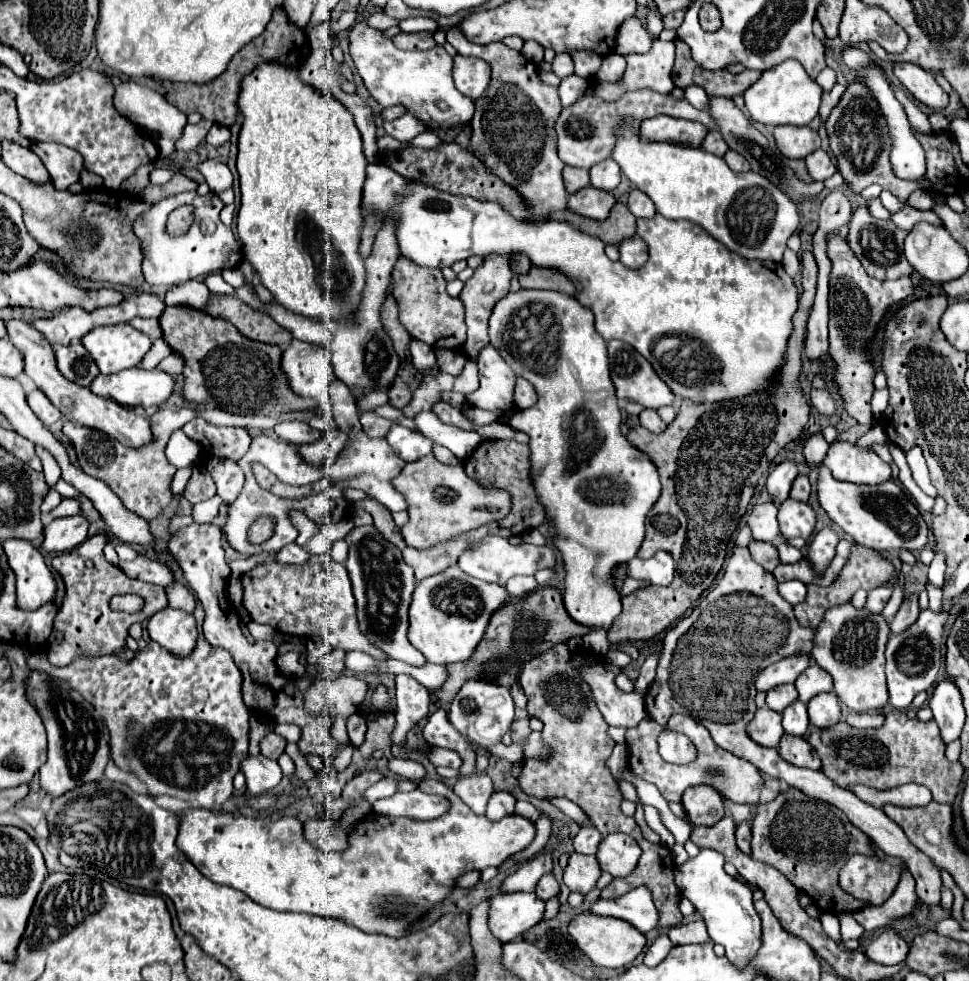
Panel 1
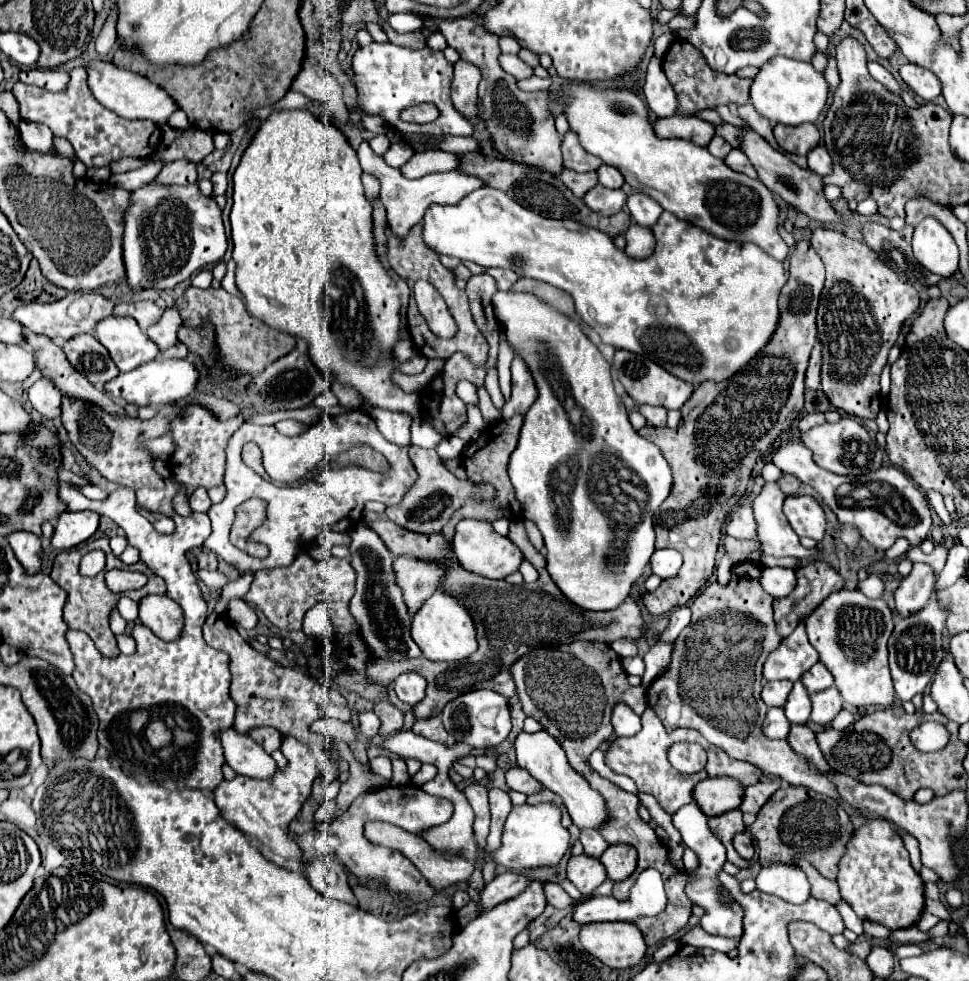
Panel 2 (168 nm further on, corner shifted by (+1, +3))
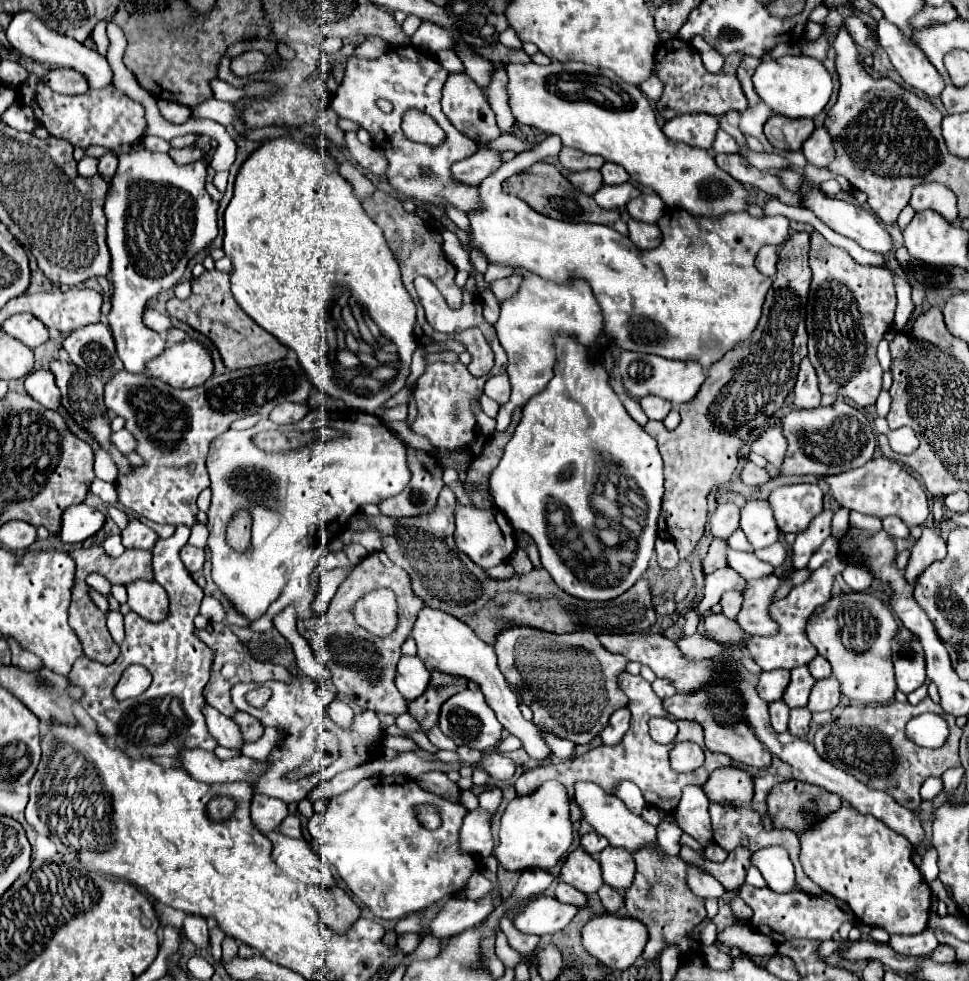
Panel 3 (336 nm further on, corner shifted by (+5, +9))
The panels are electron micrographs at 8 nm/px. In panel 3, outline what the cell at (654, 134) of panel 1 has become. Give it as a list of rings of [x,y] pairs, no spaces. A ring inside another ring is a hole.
[[[685,114],[681,118],[665,122],[663,126],[667,138],[675,142],[685,142],[693,148],[703,148],[707,152],[713,150],[717,130],[719,130],[719,120],[709,114]]]

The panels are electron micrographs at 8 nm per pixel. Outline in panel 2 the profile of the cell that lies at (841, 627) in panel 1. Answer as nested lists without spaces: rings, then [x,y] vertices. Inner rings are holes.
[[[839,590],[833,592],[823,604],[805,618],[807,636],[811,646],[819,652],[819,662],[827,666],[827,670],[835,678],[835,686],[841,692],[843,700],[851,706],[891,706],[895,702],[895,690],[887,666],[887,640],[893,630],[891,608],[885,600],[871,600],[859,590]]]

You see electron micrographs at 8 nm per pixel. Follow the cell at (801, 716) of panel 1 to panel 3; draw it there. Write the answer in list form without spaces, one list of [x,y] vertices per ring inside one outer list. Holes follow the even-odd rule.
[[[801,666],[801,668],[795,668],[791,670],[791,682],[785,690],[785,704],[789,708],[797,708],[797,706],[807,706],[807,700],[809,700],[809,692],[815,684],[815,678],[809,674],[809,668],[807,666]]]

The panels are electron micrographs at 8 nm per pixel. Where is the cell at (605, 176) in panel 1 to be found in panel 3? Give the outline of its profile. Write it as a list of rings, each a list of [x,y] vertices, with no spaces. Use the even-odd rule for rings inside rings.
[[[605,162],[603,168],[601,168],[601,174],[603,174],[603,182],[605,184],[623,184],[629,180],[629,174],[623,166],[617,166],[613,162]]]

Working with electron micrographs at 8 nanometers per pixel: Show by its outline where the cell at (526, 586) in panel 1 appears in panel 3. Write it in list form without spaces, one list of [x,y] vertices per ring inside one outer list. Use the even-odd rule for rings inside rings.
[[[505,562],[505,564],[499,564],[499,566],[495,566],[495,568],[489,568],[487,574],[489,574],[493,580],[507,580],[507,578],[511,578],[511,576],[515,574],[515,570],[513,570],[511,564]]]

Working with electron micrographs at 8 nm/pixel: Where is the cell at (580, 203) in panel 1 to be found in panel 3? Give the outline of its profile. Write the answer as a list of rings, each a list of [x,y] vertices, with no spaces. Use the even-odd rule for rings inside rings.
[[[625,182],[625,184],[617,184],[617,186],[603,186],[597,194],[593,194],[593,200],[601,206],[601,208],[625,208],[629,200],[637,198],[641,194],[641,188],[637,184]]]

